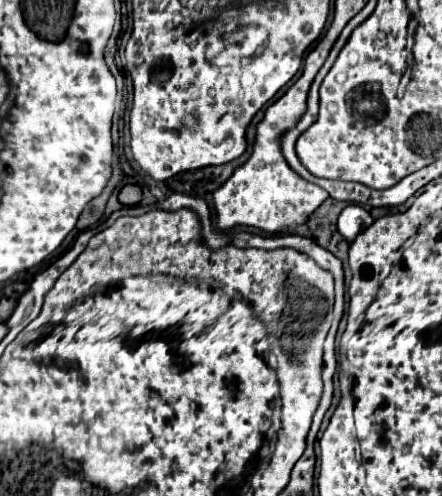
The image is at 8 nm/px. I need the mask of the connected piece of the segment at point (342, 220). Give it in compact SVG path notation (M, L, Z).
M350 204L350 206L346 206L344 210L342 210L342 214L340 214L340 218L338 218L338 230L340 230L340 234L348 240L348 242L352 242L354 238L356 238L356 234L364 228L364 226L370 226L374 220L372 220L372 216L368 214L368 210L364 210L362 206L358 206L358 204Z

